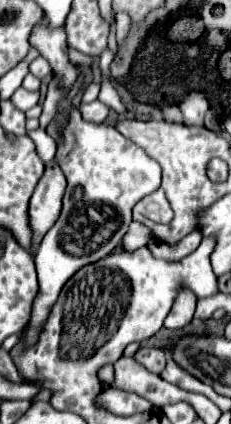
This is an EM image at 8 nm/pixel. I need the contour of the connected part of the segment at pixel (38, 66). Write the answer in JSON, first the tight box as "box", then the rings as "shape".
{"box":[30,56,52,78],"shape":[[[38,56],[38,58],[34,58],[32,62],[30,62],[30,74],[34,74],[36,78],[46,78],[48,74],[52,74],[52,68],[50,68],[50,64],[48,64],[48,60],[44,60],[42,56]]]}

